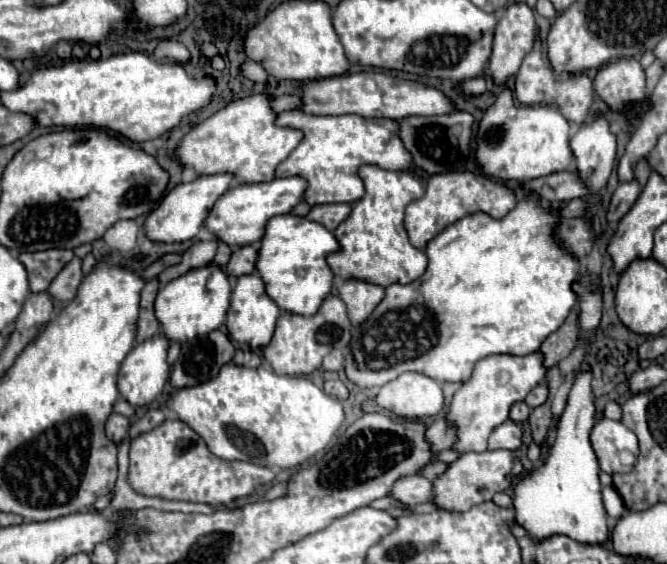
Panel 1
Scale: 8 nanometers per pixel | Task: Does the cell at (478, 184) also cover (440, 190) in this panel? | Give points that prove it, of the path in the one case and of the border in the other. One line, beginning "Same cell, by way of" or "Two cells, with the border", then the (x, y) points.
Same cell, by way of (466, 178)

